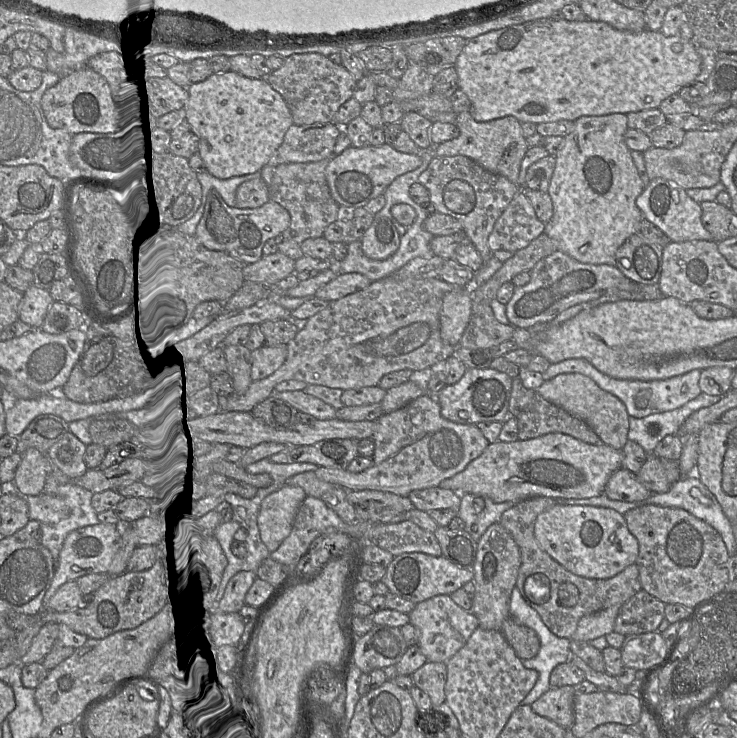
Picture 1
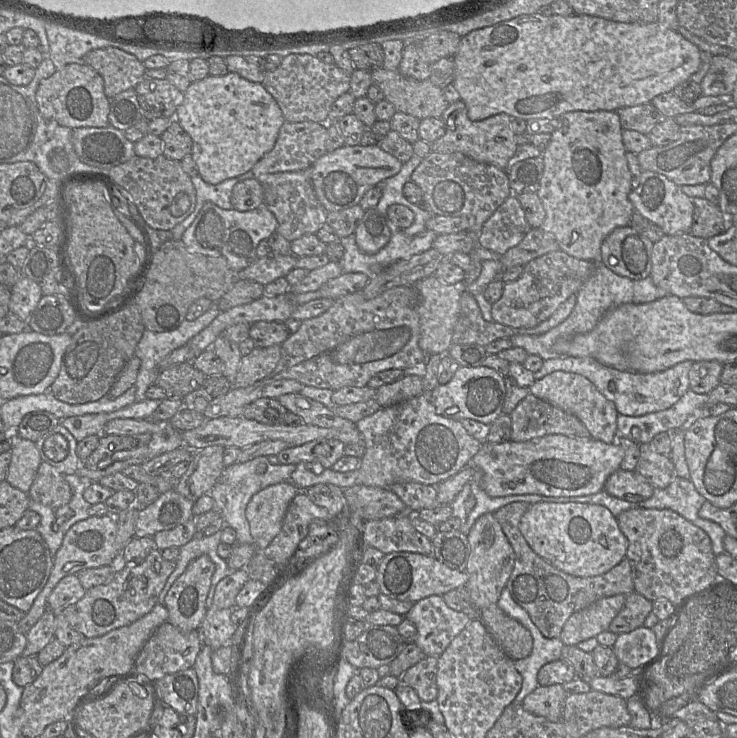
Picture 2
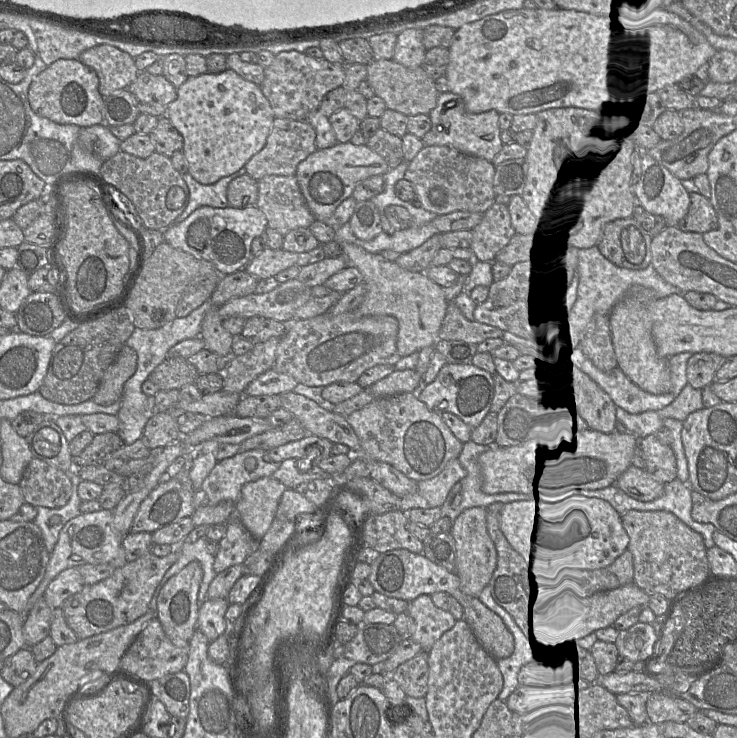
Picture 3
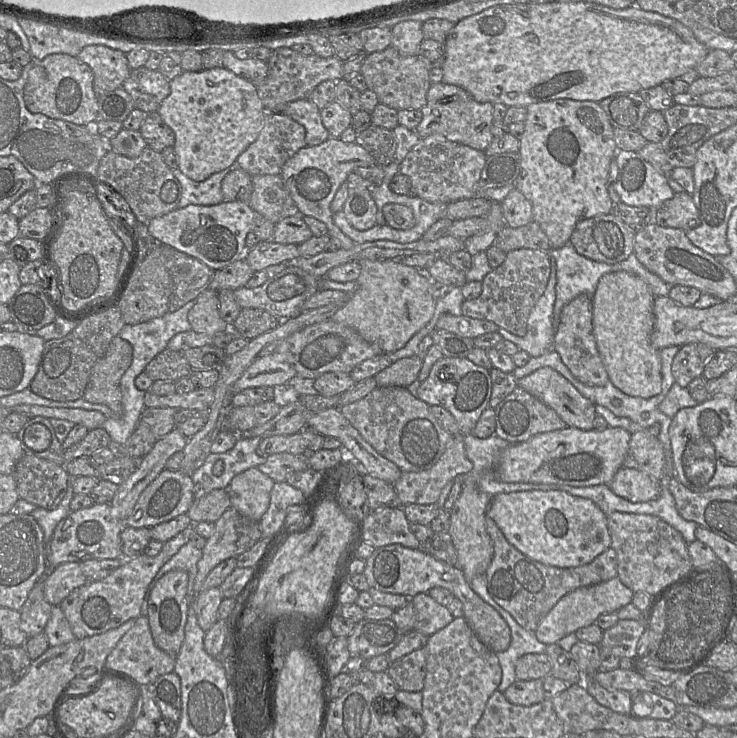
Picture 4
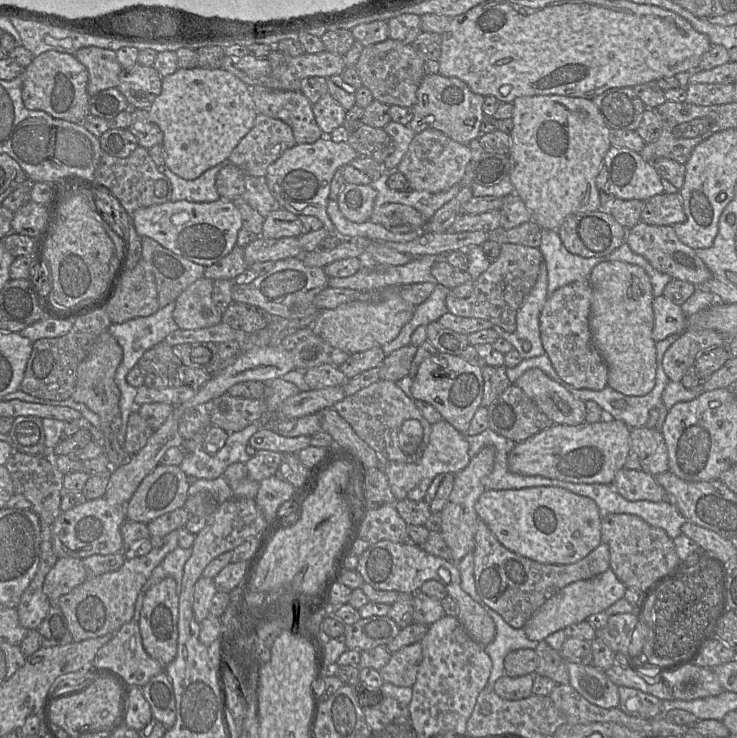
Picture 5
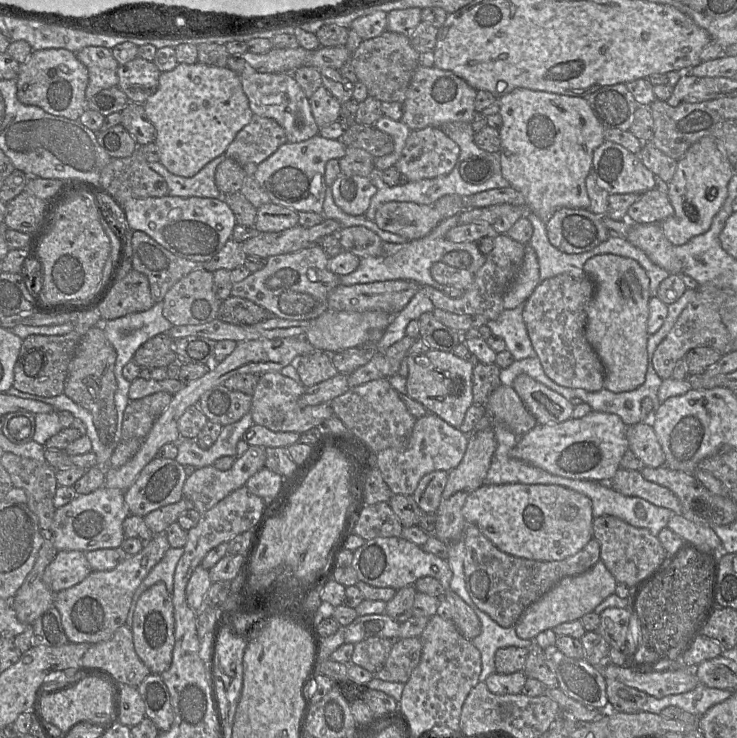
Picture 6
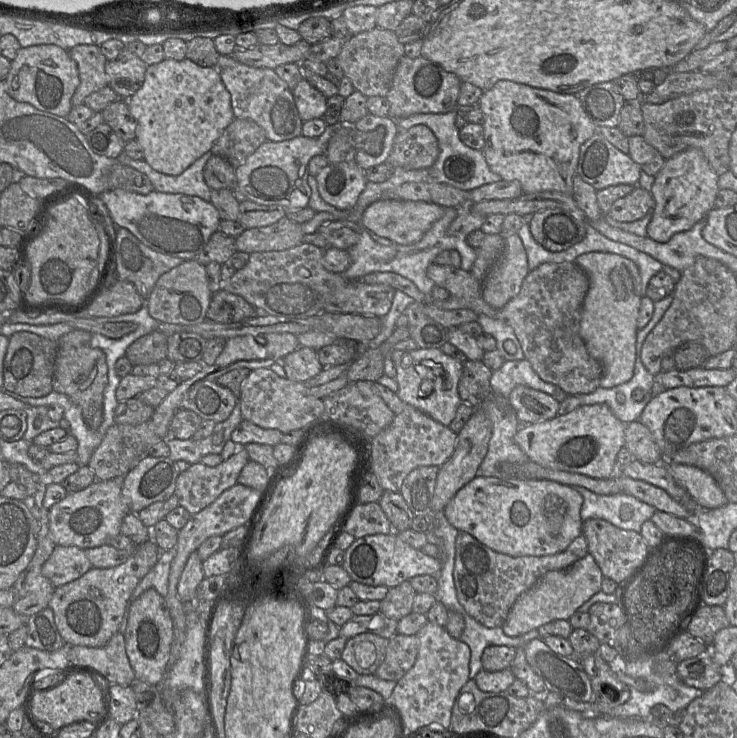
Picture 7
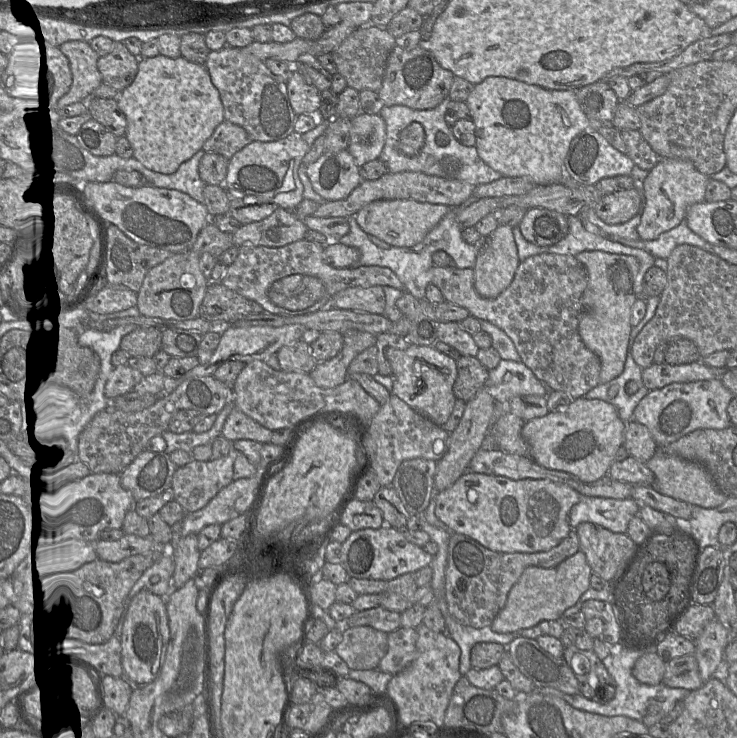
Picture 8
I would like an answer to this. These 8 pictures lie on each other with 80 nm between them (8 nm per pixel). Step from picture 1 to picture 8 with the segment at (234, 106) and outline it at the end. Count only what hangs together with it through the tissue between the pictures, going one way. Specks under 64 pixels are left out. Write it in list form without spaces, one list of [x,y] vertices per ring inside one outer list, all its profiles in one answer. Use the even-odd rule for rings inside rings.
[[[159,54],[152,58],[139,58],[137,75],[134,81],[119,93],[117,97],[117,104],[127,120],[125,137],[128,139],[133,148],[133,158],[141,162],[147,169],[167,175],[176,172],[183,162],[189,160],[195,153],[201,150],[203,144],[213,134],[216,127],[225,121],[224,108],[219,92],[212,84],[208,71],[204,65],[189,62],[181,56],[178,58],[168,58]]]

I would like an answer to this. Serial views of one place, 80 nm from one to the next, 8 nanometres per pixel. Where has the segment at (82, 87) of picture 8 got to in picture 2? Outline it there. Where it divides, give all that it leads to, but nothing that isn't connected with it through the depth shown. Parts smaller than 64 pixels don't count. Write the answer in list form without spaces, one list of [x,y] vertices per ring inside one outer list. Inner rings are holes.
[[[114,47],[92,50],[83,62],[102,77],[108,99],[134,89],[146,77],[144,65],[134,55]]]

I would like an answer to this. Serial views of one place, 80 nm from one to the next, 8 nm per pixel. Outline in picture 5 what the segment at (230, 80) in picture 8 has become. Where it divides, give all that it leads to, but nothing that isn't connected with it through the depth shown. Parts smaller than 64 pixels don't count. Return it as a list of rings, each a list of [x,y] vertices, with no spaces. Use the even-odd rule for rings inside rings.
[[[262,86],[250,90],[258,114],[287,123],[292,128],[296,144],[311,144],[324,137],[312,104],[301,91],[274,91]]]

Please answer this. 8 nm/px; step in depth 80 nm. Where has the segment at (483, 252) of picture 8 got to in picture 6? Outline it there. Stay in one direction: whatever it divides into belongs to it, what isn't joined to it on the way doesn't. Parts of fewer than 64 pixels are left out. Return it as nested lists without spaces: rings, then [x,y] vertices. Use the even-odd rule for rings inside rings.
[[[530,245],[525,246],[521,267],[503,296],[504,309],[513,309],[529,297],[540,283],[539,265],[536,254]]]

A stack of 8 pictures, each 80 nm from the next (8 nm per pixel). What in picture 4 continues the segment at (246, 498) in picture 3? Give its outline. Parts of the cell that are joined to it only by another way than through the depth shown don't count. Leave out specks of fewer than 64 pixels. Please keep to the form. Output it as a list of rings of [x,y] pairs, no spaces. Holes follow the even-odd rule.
[[[248,468],[236,475],[225,491],[231,506],[246,518],[259,522],[270,503],[270,493],[275,481],[258,468]]]

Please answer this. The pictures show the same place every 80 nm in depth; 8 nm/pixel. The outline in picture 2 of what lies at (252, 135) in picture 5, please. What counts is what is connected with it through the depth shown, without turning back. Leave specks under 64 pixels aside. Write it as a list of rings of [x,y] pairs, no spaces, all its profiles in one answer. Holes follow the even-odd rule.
[[[285,121],[279,130],[274,147],[251,169],[253,178],[277,172],[296,172],[309,169],[317,159],[327,153],[328,131],[326,123]]]

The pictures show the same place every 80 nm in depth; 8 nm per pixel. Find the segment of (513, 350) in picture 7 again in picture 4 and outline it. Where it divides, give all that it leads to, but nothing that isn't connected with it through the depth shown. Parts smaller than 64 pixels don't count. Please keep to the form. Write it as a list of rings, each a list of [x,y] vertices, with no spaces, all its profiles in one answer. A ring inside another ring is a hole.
[[[551,259],[551,274],[546,289],[532,308],[527,320],[527,332],[523,337],[516,336],[503,328],[498,333],[504,340],[515,344],[531,358],[539,357],[552,350],[554,339],[554,304],[556,300],[556,266]]]

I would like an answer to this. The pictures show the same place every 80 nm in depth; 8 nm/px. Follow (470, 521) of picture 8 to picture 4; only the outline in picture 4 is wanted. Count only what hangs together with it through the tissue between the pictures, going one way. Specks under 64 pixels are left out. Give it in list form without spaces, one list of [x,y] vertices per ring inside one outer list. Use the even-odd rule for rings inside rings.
[[[520,491],[491,497],[487,516],[522,554],[544,565],[574,568],[611,548],[607,516],[592,501],[562,491]]]

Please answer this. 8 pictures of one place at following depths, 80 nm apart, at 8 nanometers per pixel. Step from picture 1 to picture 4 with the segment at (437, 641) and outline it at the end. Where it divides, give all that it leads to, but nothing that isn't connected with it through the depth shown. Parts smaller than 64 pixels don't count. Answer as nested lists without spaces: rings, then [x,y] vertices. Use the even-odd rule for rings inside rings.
[[[418,593],[410,599],[415,611],[414,629],[427,637],[443,629],[454,619],[449,610],[428,593]]]

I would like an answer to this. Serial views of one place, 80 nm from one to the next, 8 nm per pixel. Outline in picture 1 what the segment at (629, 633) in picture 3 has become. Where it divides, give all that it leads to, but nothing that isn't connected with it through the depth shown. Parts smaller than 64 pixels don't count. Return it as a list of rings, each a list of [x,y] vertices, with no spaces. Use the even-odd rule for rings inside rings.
[[[660,632],[625,636],[620,648],[624,667],[635,669],[645,678],[671,656]]]

